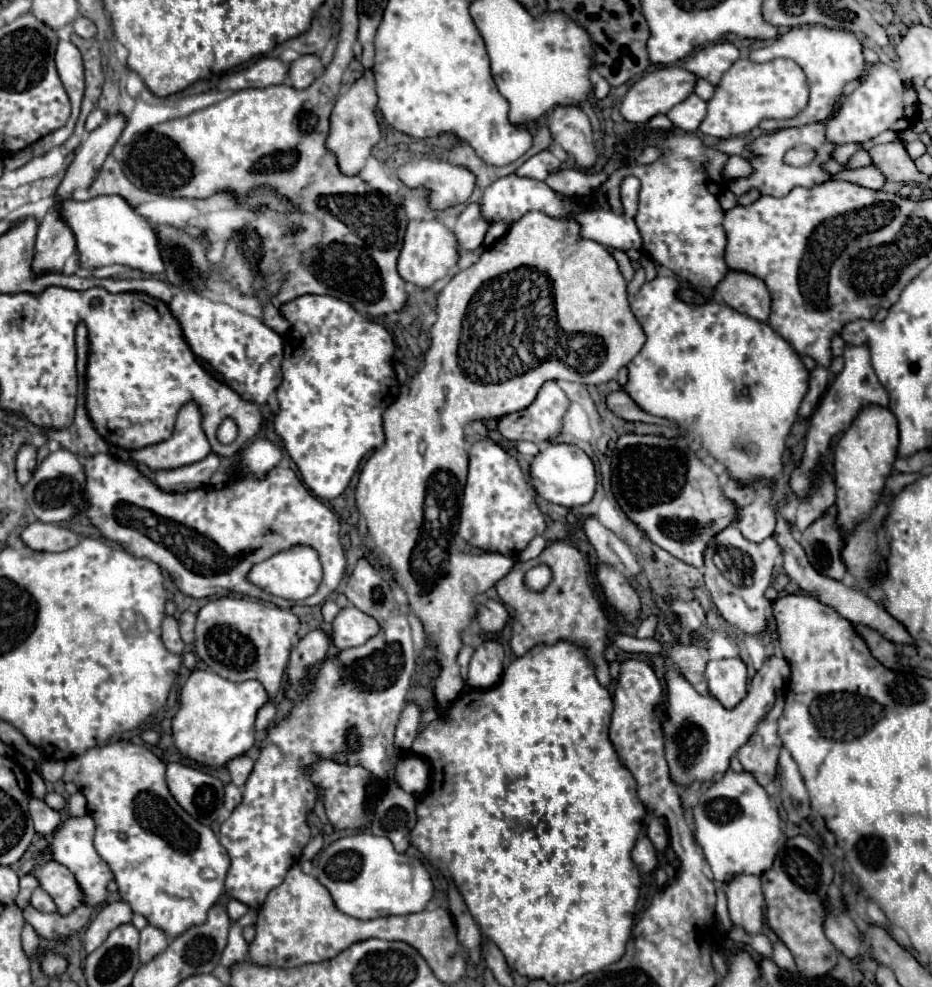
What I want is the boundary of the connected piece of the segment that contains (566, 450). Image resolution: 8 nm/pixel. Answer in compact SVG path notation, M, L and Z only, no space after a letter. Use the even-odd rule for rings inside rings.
M551 443L533 459L529 481L543 499L563 507L581 507L589 503L597 489L597 473L589 455L579 447L565 443Z

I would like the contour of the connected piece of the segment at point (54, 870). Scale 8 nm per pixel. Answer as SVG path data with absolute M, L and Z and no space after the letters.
M47 861L43 865L37 865L33 877L39 881L39 887L51 895L61 915L75 909L83 899L79 885L75 883L75 877L61 863Z

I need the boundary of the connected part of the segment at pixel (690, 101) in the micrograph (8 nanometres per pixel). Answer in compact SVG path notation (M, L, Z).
M692 93L685 101L667 113L675 127L683 131L697 131L707 114L707 103Z

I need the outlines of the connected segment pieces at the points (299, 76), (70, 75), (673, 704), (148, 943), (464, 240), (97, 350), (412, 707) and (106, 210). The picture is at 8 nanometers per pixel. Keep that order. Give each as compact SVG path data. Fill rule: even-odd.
M303 55L297 61L291 63L291 85L295 89L305 89L309 87L321 73L325 71L323 63L319 61L317 55Z
M59 41L55 63L71 103L81 103L85 91L85 77L83 77L83 59L79 49L71 41Z
M767 657L763 667L755 673L749 695L733 709L725 709L715 697L699 695L679 673L671 667L667 671L669 707L667 719L663 723L667 735L667 763L671 767L671 777L679 785L689 785L697 781L711 781L715 773L725 773L729 769L729 759L735 751L749 739L763 715L773 707L777 691L785 687L791 677L791 667L785 657Z
M147 925L145 929L141 929L141 941L139 941L141 963L151 961L155 955L165 951L167 943L169 943L169 937L165 935L163 929L153 927L153 925Z
M469 203L465 211L459 215L453 233L457 235L461 249L477 249L483 245L487 227L489 227L489 221L481 215L481 205Z
M93 287L87 291L63 291L63 299L47 299L47 311L57 311L57 315L77 315L79 321L83 321L89 329L89 363L87 363L87 413L89 419L93 421L93 427L97 429L97 433L107 439L107 443L111 447L119 447L119 449L127 449L127 451L135 451L135 449L143 449L147 445L155 445L161 441L167 441L173 435L173 425L175 425L175 417L181 409L181 405L185 405L187 401L195 401L201 411L203 411L203 431L207 433L207 439L211 443L213 453L217 453L219 457L233 457L237 455L245 443L249 443L263 425L263 415L259 411L259 407L255 403L243 401L231 387L227 387L225 383L221 383L217 377L213 377L203 365L201 361L197 361L197 357L193 355L191 347L187 345L183 331L179 327L179 321L173 317L171 309L145 293L109 293L101 287ZM91 299L103 299L103 305L93 307ZM129 333L133 337L133 359L123 357L125 349L129 345ZM225 417L235 419L237 427L239 427L239 435L231 445L221 445L215 437L217 427L221 425L221 421Z
M407 701L397 723L397 731L395 731L395 747L399 751L409 751L419 729L419 717L421 717L419 705L415 701Z
M101 195L89 201L63 201L61 215L67 219L69 227L77 239L77 251L81 255L83 267L103 267L103 265L129 265L147 273L161 273L165 263L159 251L159 231L135 207L121 195Z

